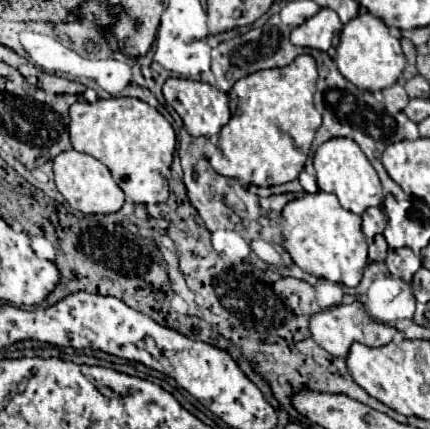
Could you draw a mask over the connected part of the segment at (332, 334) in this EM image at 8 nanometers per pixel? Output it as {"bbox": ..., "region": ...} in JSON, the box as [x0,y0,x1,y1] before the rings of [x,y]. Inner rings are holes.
{"bbox":[310,301,396,357],"region":[[[354,301],[350,305],[336,305],[314,313],[310,317],[310,333],[312,333],[312,339],[334,357],[346,357],[354,341],[360,341],[368,347],[380,347],[390,343],[396,337],[396,329],[386,323],[376,323],[374,319],[370,319],[360,301]]]}

